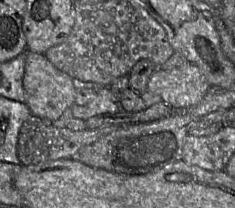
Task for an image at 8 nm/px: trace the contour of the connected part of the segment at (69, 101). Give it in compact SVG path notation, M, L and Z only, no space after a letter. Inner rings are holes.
M26 51L23 86L26 92L27 106L31 114L42 120L57 120L67 108L75 104L76 88L73 78L57 69L44 54Z

